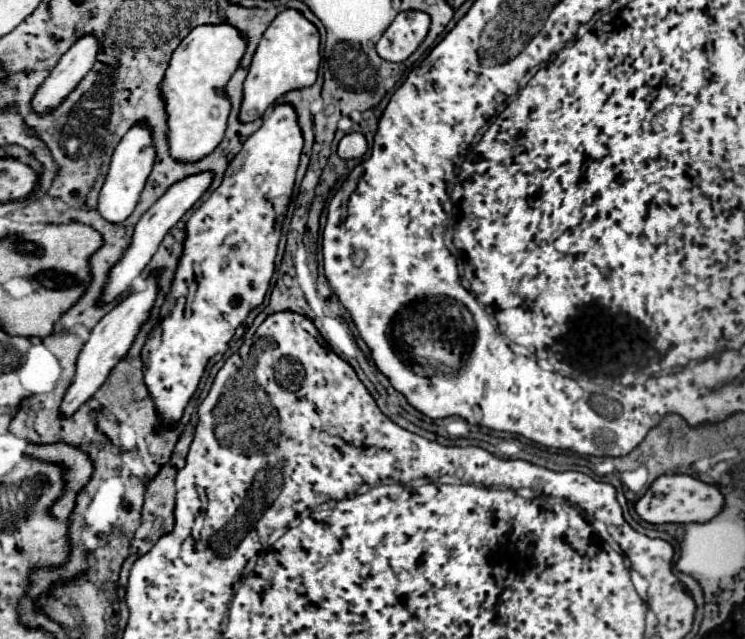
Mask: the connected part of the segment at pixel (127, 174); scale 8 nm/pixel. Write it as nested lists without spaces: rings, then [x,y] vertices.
[[[136,124],[136,128],[130,128],[120,144],[116,146],[110,162],[110,170],[106,176],[106,182],[100,190],[100,202],[98,212],[108,222],[124,222],[136,208],[140,192],[144,190],[146,178],[152,172],[152,164],[156,162],[156,148],[152,148],[152,132],[148,132],[148,124]]]

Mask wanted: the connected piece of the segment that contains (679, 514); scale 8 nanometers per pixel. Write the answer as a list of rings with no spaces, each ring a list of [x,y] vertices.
[[[672,474],[660,476],[652,482],[648,492],[636,502],[636,512],[642,520],[650,524],[666,524],[666,522],[708,522],[712,520],[724,506],[724,494],[714,486],[706,484],[688,474]]]

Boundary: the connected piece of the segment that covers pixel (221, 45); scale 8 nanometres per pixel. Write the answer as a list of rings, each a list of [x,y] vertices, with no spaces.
[[[200,24],[174,50],[162,82],[168,112],[168,144],[174,158],[184,162],[200,160],[222,142],[230,116],[230,100],[224,86],[240,66],[246,44],[244,32],[236,32],[232,24]]]

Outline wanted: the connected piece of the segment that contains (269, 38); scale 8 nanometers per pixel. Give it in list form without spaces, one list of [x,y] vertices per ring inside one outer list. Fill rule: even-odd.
[[[288,8],[280,12],[268,30],[264,32],[254,60],[248,68],[248,76],[244,82],[244,102],[240,108],[240,120],[250,122],[260,118],[270,104],[276,102],[282,94],[294,88],[306,88],[316,82],[320,66],[320,32],[318,28],[304,18],[300,10]]]

